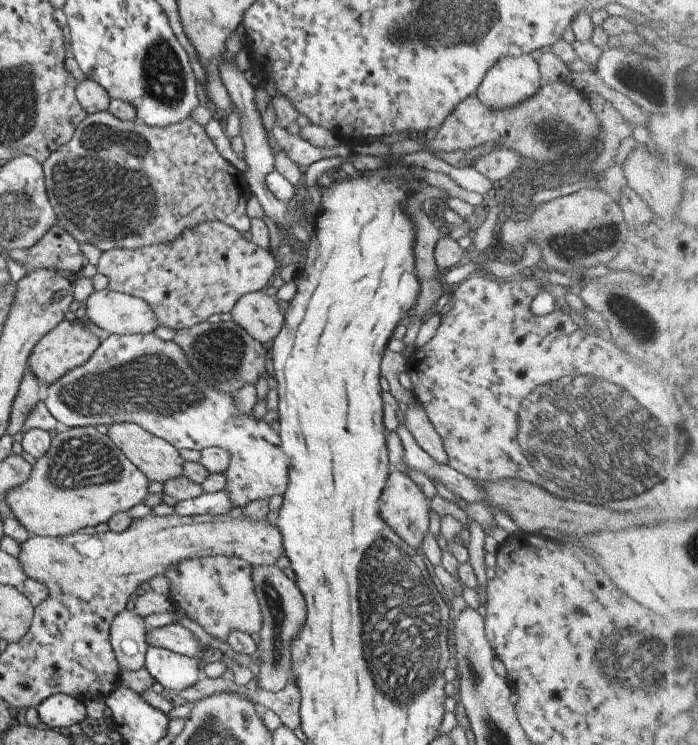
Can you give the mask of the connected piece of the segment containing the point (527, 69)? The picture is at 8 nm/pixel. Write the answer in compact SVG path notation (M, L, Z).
M529 53L516 57L504 57L497 60L483 75L475 96L488 109L502 111L530 99L539 90L541 82L541 78L537 72L537 63Z

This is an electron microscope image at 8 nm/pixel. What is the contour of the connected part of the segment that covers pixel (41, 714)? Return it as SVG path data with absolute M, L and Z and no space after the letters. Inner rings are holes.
M63 693L43 699L35 710L41 725L50 729L79 723L86 717L83 702Z

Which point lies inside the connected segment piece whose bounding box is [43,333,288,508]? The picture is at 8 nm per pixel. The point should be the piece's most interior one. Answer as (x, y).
(140, 379)

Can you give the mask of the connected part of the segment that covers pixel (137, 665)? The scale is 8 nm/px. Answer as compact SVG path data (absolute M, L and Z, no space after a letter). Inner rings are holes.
M123 609L109 625L110 645L117 664L122 669L136 671L144 666L145 642L144 620L134 611Z

